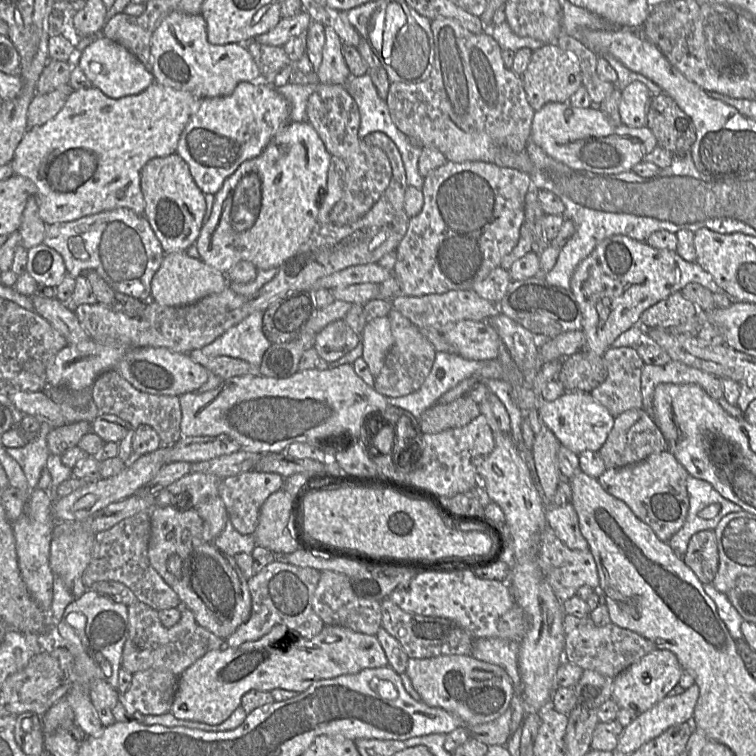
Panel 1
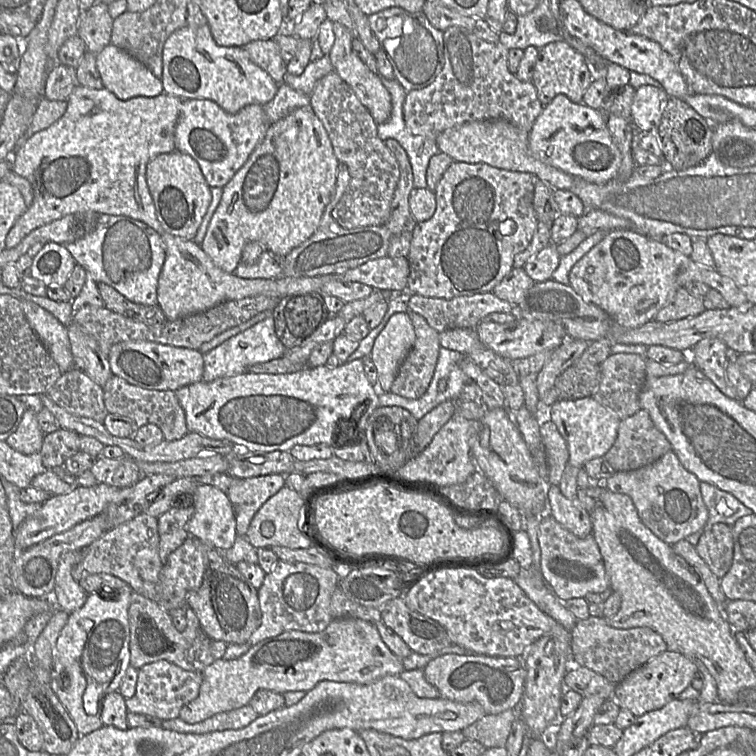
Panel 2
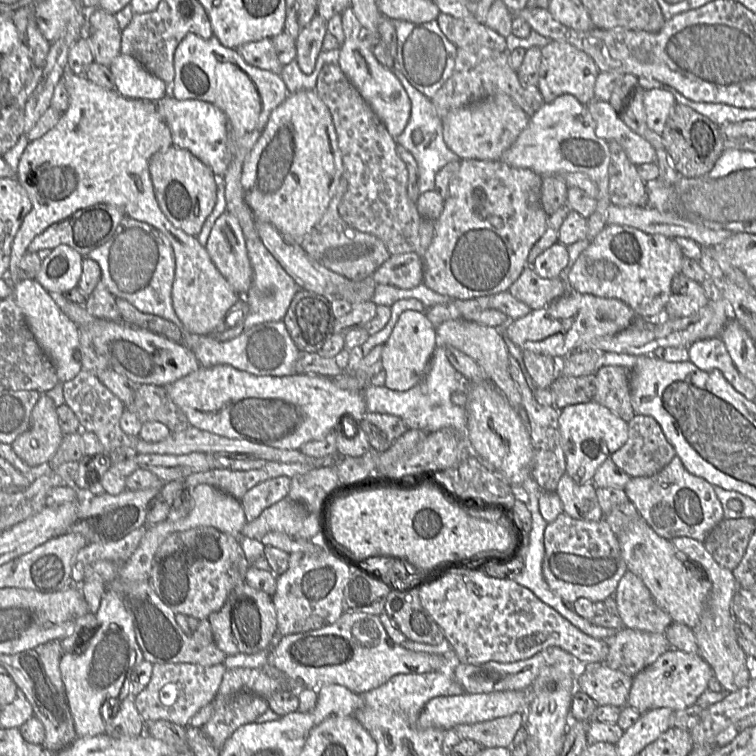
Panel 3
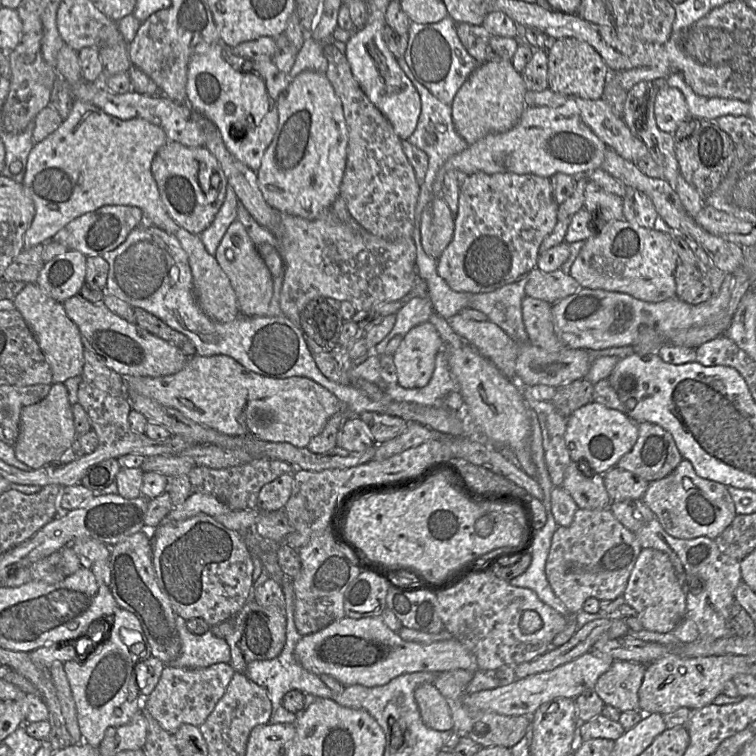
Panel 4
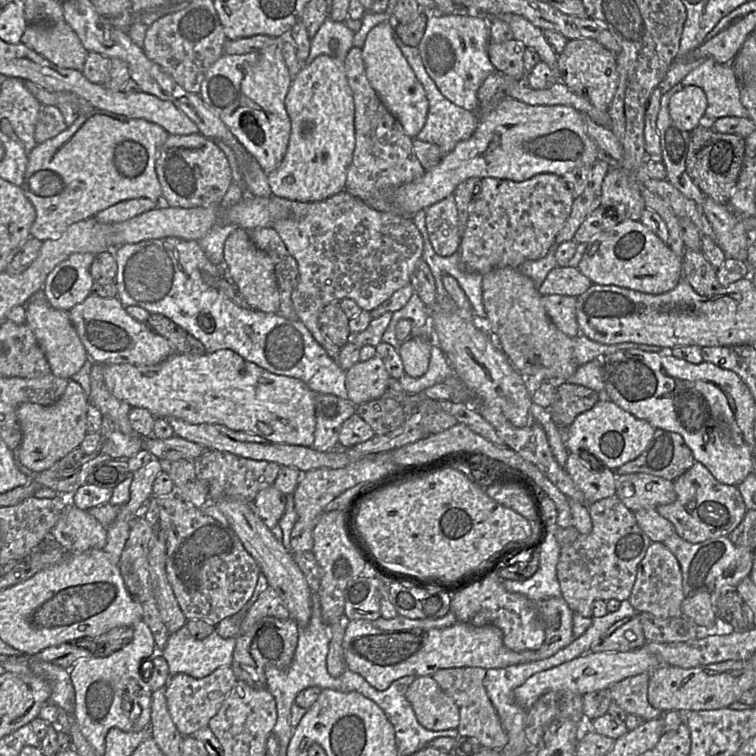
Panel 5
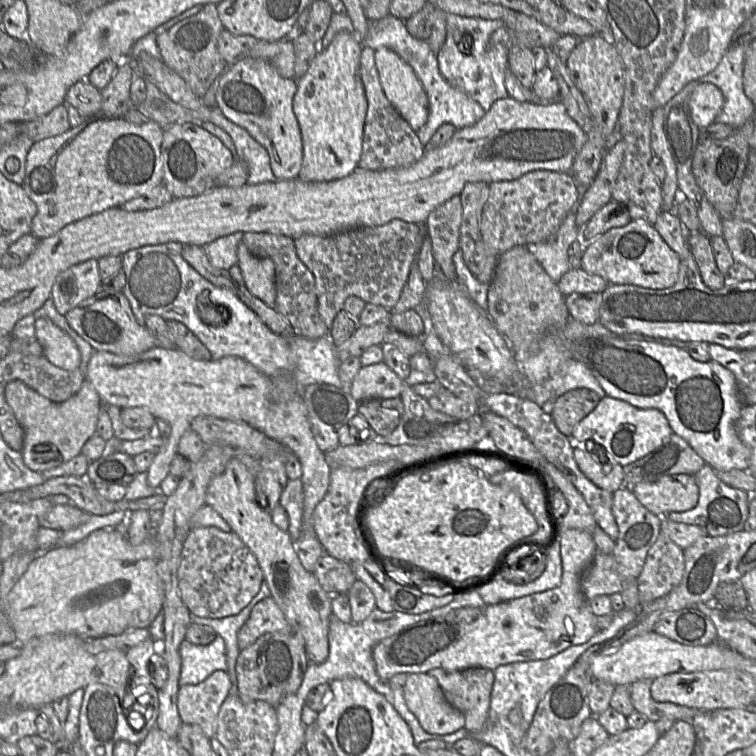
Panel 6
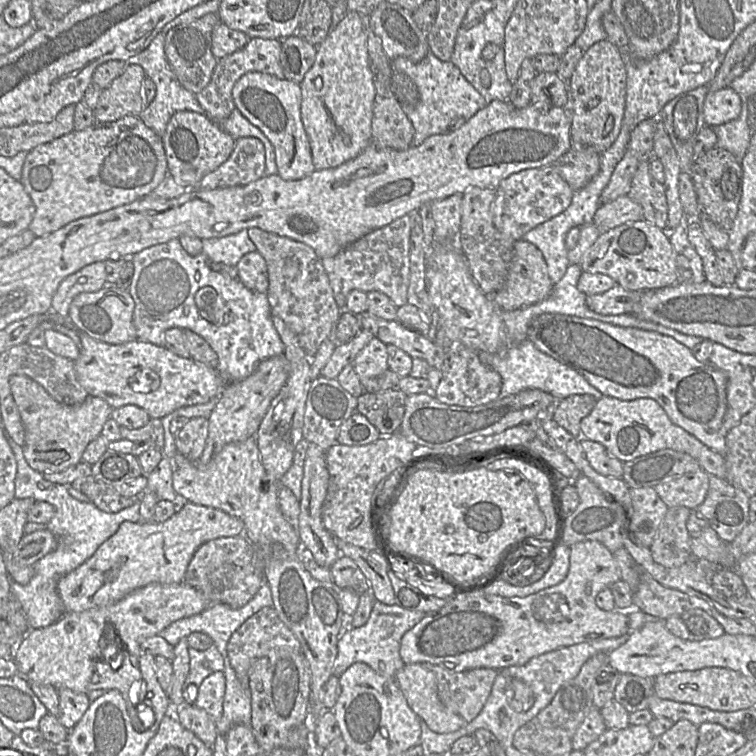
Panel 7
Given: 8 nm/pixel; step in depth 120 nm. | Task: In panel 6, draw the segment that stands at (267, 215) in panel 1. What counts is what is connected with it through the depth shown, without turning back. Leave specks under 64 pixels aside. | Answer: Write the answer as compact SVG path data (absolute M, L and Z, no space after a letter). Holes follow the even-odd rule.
M339 32L326 48L318 51L306 73L297 80L292 110L299 124L303 145L302 165L297 178L304 182L341 179L351 174L358 166L367 112L367 99L360 76L362 47L362 43L355 33ZM243 241L238 245L237 264L246 288L269 307L275 309L275 265L270 258L253 255Z

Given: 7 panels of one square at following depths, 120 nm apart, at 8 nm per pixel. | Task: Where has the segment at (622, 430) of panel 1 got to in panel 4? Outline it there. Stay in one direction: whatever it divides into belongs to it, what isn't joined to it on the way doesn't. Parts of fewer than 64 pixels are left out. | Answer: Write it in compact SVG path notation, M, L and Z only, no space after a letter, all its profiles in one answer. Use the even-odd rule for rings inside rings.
M650 422L637 424L637 441L616 466L649 482L660 480L669 475L683 457L668 431Z

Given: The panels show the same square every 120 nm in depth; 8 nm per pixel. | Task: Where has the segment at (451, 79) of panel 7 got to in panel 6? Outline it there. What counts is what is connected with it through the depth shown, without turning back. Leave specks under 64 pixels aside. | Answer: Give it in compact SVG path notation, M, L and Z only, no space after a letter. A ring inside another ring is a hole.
M390 14L382 19L370 21L369 30L361 41L362 46L372 48L387 47L398 54L415 72L420 80L429 101L427 122L416 131L420 143L425 146L434 132L444 123L452 124L456 129L468 127L477 123L486 113L482 106L463 91L451 86L439 70L436 54L432 52L426 40L414 38L405 26L405 20Z

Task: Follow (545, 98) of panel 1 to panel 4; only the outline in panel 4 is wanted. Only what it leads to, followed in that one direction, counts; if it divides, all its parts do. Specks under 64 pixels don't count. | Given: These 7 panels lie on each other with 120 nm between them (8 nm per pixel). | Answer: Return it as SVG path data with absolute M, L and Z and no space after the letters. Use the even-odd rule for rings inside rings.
M575 38L551 40L547 50L548 88L555 93L586 100L602 98L609 68L587 42Z

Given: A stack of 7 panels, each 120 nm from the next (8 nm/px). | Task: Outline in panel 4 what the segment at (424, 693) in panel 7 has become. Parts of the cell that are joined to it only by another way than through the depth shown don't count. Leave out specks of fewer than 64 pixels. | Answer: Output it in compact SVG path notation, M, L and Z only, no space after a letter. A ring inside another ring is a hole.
M431 683L419 685L414 691L424 724L437 731L451 731L453 720L447 700Z

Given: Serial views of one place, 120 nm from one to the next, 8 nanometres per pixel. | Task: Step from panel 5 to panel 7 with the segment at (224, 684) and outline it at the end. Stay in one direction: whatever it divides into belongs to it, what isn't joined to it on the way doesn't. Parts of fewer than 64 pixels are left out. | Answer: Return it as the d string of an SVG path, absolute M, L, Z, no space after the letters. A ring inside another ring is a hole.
M214 672L198 686L197 696L191 703L205 710L213 721L217 723L223 715L225 690L226 680L224 672Z

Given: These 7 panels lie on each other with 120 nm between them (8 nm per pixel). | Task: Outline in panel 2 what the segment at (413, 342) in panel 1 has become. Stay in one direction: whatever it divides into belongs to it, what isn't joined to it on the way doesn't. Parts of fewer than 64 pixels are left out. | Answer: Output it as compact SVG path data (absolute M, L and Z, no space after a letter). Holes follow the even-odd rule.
M408 311L415 331L415 342L400 365L390 392L408 399L418 399L426 392L436 367L440 350L439 333L420 315Z

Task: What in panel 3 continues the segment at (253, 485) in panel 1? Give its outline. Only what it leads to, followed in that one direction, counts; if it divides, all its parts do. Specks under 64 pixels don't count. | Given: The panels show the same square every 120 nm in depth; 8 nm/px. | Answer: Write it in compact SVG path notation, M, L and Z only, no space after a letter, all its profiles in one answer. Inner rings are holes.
M279 476L251 488L240 500L246 522L255 520L266 508L288 496L291 478Z

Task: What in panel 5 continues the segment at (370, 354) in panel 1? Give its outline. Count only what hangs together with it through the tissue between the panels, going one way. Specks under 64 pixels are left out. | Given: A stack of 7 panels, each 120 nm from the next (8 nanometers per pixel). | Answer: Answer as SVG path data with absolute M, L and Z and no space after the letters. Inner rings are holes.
M420 337L407 338L399 347L404 372L412 378L423 376L429 366L431 343Z

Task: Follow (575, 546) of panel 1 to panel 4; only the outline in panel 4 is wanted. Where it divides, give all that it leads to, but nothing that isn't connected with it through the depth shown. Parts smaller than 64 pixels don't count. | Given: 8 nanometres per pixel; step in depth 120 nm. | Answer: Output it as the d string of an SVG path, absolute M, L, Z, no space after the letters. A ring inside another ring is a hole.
M571 461L567 466L561 487L571 495L580 509L601 510L610 506L603 474L585 476L576 462Z

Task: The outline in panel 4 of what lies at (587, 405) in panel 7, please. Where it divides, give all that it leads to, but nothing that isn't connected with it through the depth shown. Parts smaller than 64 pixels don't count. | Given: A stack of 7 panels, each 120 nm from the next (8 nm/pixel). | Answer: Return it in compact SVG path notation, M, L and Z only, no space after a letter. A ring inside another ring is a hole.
M582 378L555 388L551 400L557 411L565 418L570 417L577 409L594 401L594 385Z

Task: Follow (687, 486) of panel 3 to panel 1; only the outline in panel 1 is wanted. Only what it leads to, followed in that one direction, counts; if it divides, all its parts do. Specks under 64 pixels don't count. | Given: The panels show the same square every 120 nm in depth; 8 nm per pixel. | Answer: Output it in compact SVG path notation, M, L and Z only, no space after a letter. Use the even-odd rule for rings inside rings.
M666 450L635 464L607 468L598 477L598 481L606 492L625 502L640 520L652 528L661 541L668 543L683 526L688 513L688 476L688 472L674 454Z

